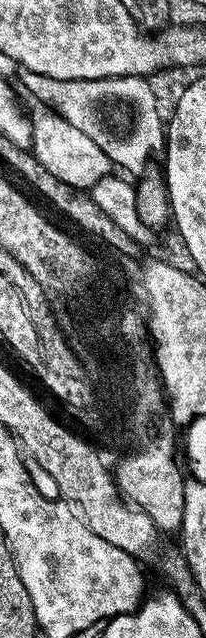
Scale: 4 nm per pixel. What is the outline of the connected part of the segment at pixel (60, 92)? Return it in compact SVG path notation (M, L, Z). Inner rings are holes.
M20 67L18 73L21 85L29 91L33 100L42 101L52 111L59 112L70 125L86 133L105 151L106 157L117 168L121 167L121 172L129 171L124 172L129 176L143 176L149 166L148 158L165 146L166 123L162 115L160 119L160 111L156 108L156 95L148 84L151 82L143 75L123 75L109 79L59 79L42 77L42 73L34 73L25 67ZM107 99L117 99L132 110L132 128L125 135L115 135L114 132L108 131L107 125L104 124L104 119L100 116L100 106Z

